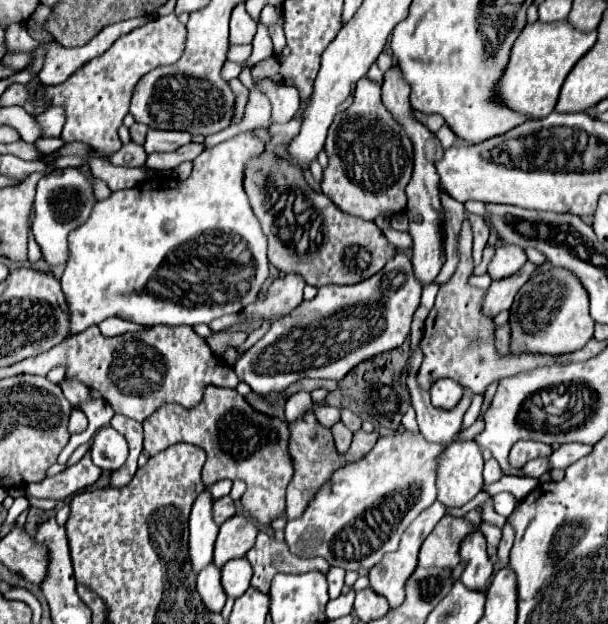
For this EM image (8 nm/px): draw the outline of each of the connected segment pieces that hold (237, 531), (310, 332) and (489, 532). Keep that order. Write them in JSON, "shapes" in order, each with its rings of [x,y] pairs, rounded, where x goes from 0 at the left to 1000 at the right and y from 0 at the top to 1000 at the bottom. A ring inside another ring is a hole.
{"shapes":[[[[387,824],[377,833],[370,833],[360,846],[360,859],[354,869],[350,904],[363,910],[373,897],[403,891],[406,881],[419,872],[423,853],[426,849],[396,824]]],[[[653,404],[627,436],[617,442],[584,455],[584,458],[528,458],[515,481],[498,481],[479,503],[459,510],[446,519],[442,532],[410,561],[396,567],[390,583],[383,587],[393,609],[406,612],[423,631],[459,631],[469,628],[479,615],[495,606],[564,606],[584,583],[604,577],[604,571],[620,571],[623,564],[637,564],[640,558],[653,558],[673,535],[676,510],[689,490],[692,462],[679,442],[676,417]]],[[[794,837],[794,840],[791,840],[791,853],[798,853],[804,891],[814,891],[814,888],[817,888],[817,875],[821,875],[821,869],[824,869],[824,849],[821,849],[817,843],[811,843],[811,840]]]]}

